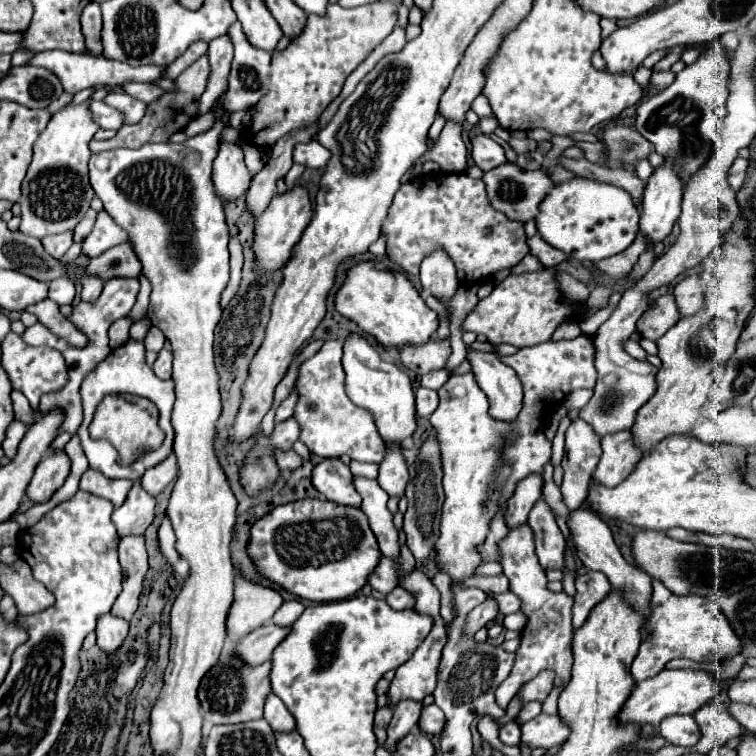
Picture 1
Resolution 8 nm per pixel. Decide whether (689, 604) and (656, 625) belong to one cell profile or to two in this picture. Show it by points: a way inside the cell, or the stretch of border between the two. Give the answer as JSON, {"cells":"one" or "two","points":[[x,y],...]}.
{"cells":"one","points":[[689,621],[664,629]]}

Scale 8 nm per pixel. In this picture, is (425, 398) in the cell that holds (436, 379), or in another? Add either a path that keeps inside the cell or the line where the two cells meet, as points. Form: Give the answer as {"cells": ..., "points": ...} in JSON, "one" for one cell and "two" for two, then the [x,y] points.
{"cells":"two","points":[[417,385],[437,390]]}

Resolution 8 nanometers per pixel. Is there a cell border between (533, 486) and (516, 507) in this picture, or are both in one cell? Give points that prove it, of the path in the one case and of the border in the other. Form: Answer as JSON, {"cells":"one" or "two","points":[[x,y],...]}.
{"cells":"one","points":[[525,497]]}

